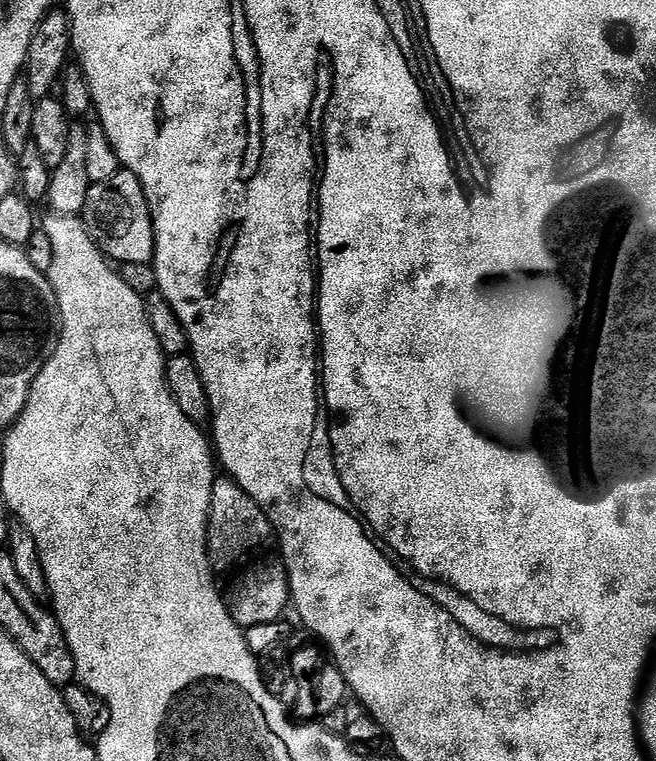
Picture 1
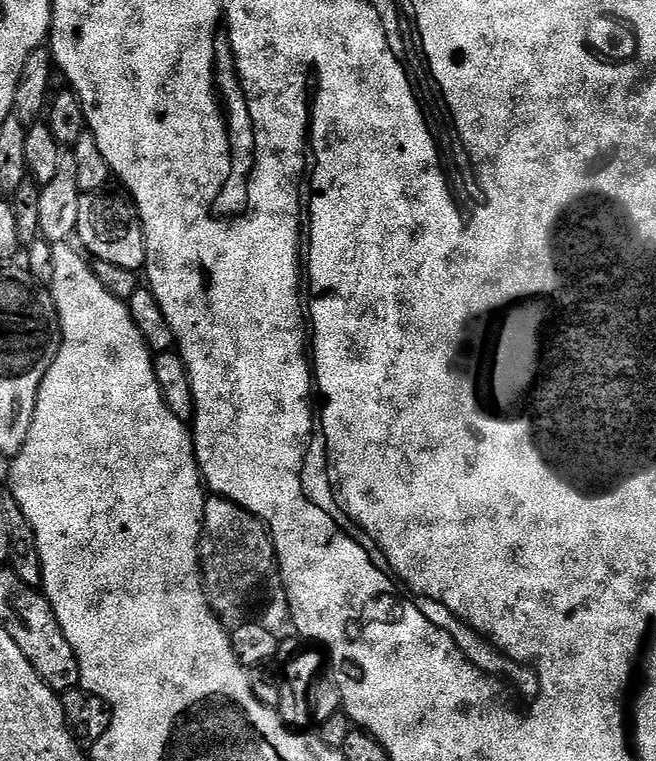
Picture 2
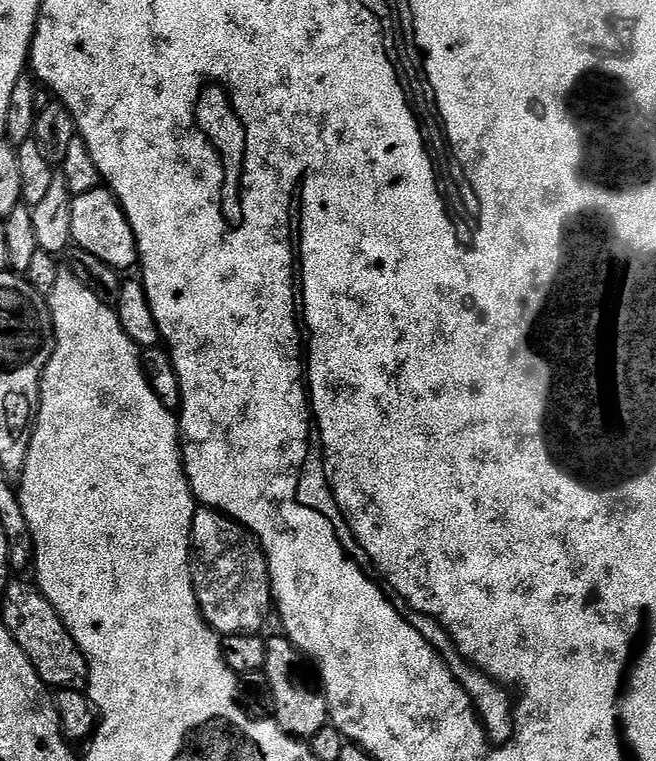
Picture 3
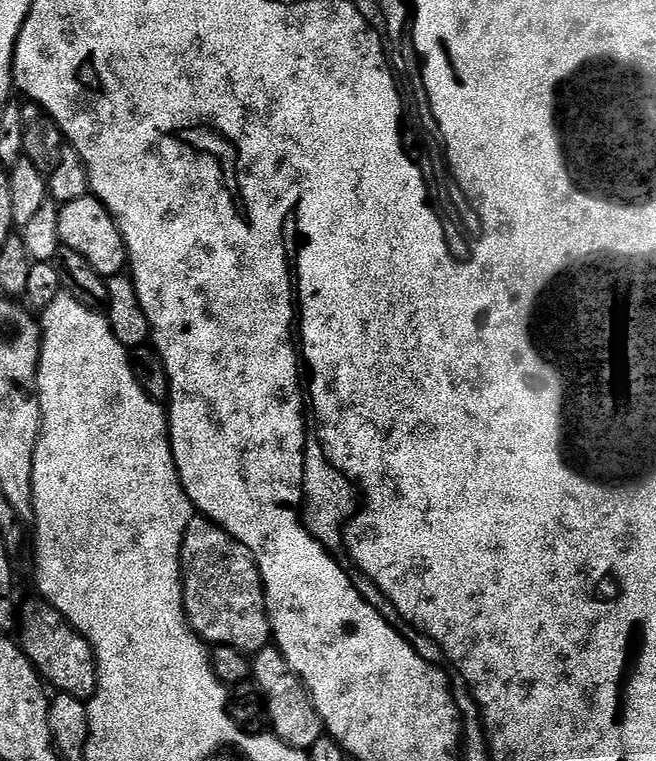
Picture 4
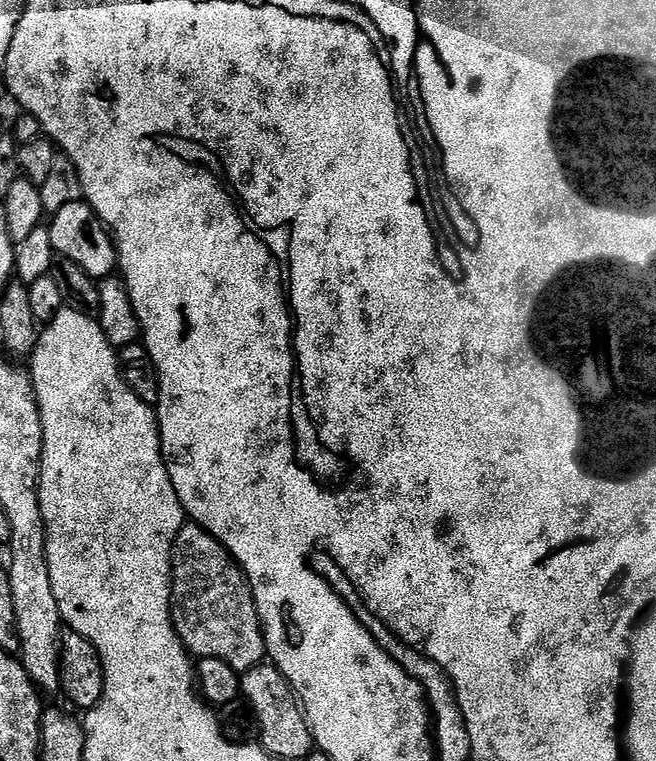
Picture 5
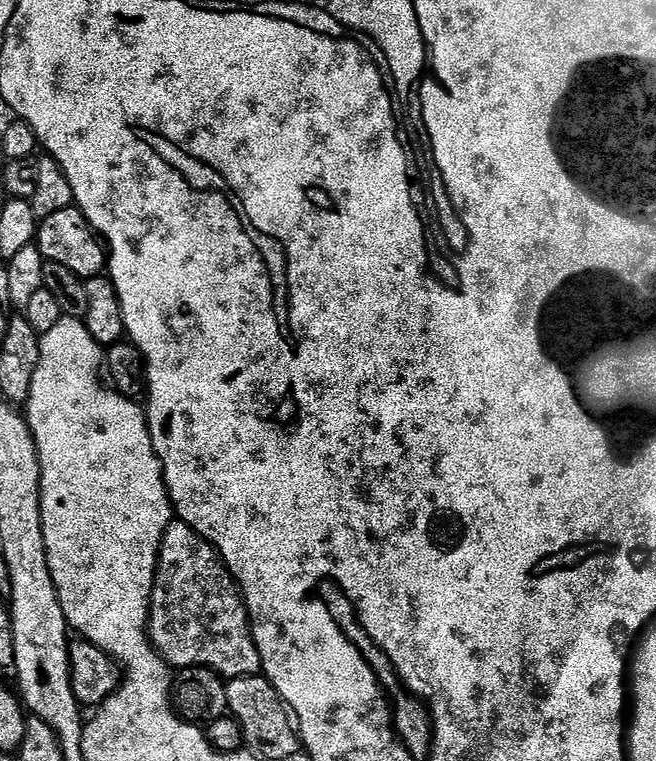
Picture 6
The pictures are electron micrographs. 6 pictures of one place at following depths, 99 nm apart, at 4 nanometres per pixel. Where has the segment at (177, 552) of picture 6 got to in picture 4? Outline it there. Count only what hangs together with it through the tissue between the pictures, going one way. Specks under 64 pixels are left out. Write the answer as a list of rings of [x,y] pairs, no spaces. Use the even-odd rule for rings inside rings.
[[[193,515],[182,538],[180,575],[184,578],[184,613],[193,632],[209,646],[234,646],[240,652],[265,651],[272,640],[264,583],[255,558],[213,520]]]

